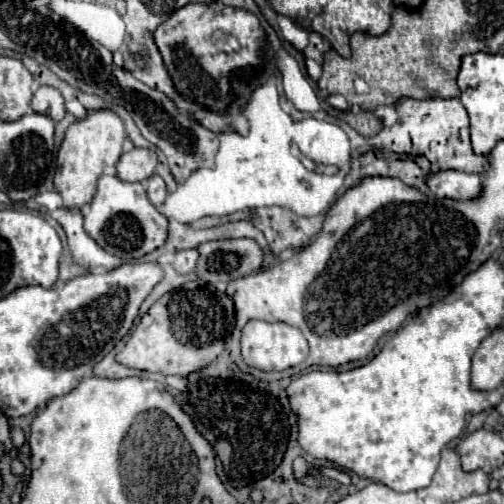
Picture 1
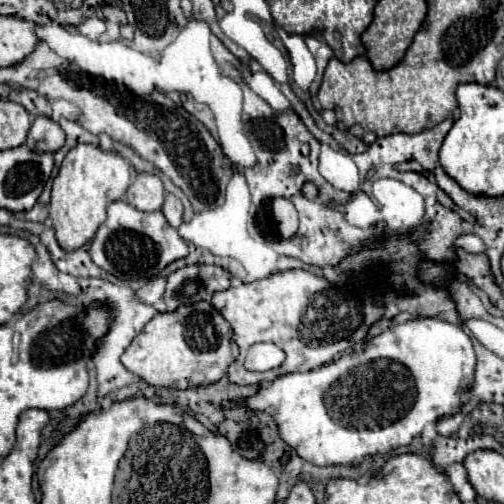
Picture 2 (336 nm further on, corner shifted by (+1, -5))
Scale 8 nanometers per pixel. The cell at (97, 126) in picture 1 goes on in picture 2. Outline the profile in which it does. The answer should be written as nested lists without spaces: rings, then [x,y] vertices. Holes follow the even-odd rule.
[[[78,144],[72,148],[52,186],[50,216],[56,230],[56,240],[62,250],[72,252],[88,244],[98,226],[106,220],[106,206],[110,202],[122,200],[130,186],[130,164],[116,152],[104,152],[94,144]]]

